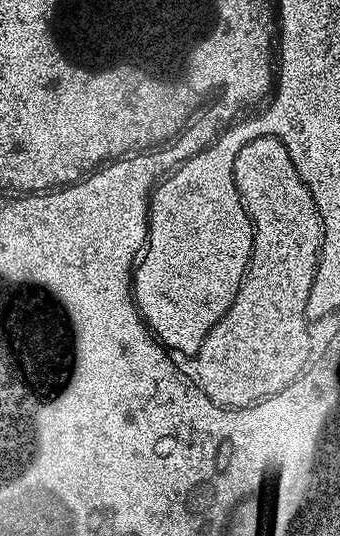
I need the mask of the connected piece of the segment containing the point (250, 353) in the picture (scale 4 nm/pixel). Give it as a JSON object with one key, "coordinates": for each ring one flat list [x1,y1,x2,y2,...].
{"coordinates":[[255,138,238,151,234,159,234,185,244,212,251,217,251,231,255,233,251,243,251,261,247,263,247,272,233,298,233,306,229,306,221,322,209,330,205,342,201,342,201,350,193,357,193,380,214,404,238,410,250,408,285,390,303,375,308,366,306,359,311,346,303,322,303,305,308,301,312,268,317,265,315,253,323,248,323,223,313,202,313,194,309,194,309,188,293,166,284,143,277,138]]}

